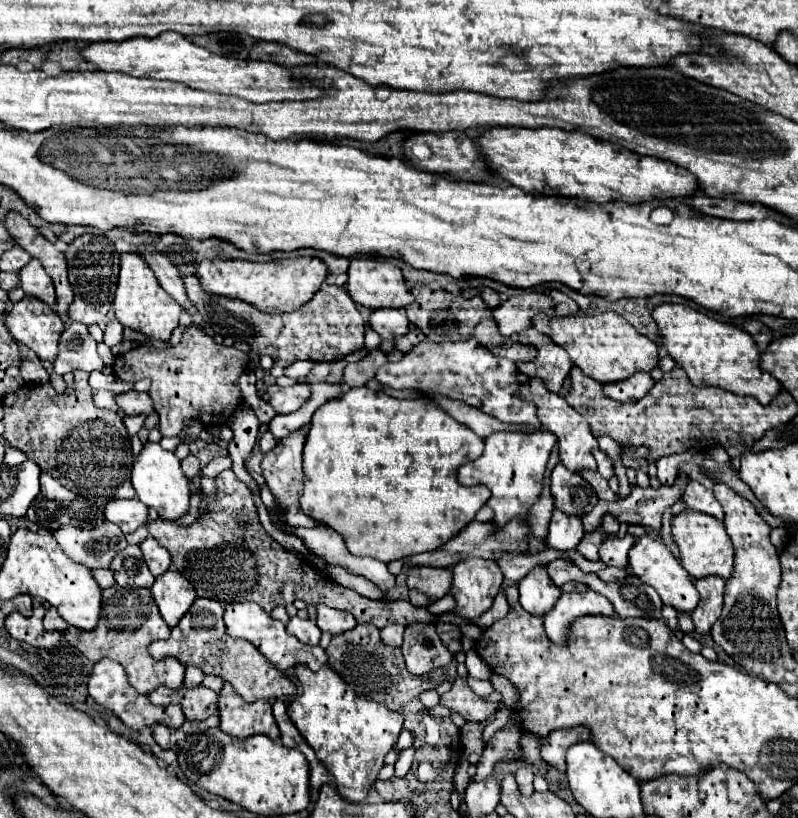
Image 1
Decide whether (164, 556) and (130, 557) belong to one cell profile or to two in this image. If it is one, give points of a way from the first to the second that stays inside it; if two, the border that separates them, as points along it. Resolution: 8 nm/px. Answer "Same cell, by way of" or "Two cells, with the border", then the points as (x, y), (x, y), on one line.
Two cells, with the border (139, 545), (140, 549), (142, 550), (144, 559), (148, 564), (148, 569), (150, 569), (152, 575), (154, 575), (155, 578)

